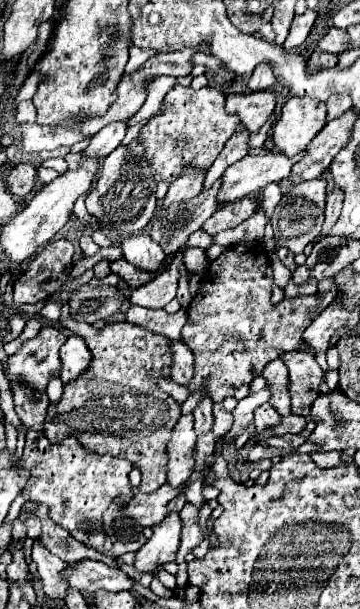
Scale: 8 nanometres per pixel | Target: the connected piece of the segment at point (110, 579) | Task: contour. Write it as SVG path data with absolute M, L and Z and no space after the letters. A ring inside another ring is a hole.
M81 559L75 565L67 565L67 569L61 571L63 579L69 587L95 593L97 589L107 591L131 591L133 583L121 569L111 569L105 563Z

